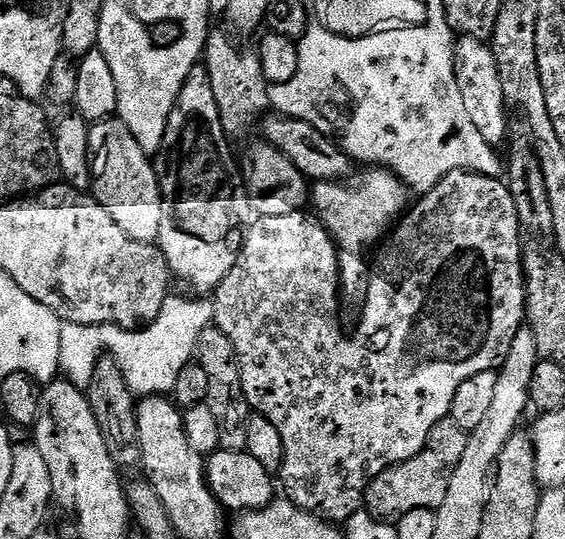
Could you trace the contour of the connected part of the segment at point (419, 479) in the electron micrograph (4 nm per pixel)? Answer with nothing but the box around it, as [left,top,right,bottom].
[365,416,468,519]

